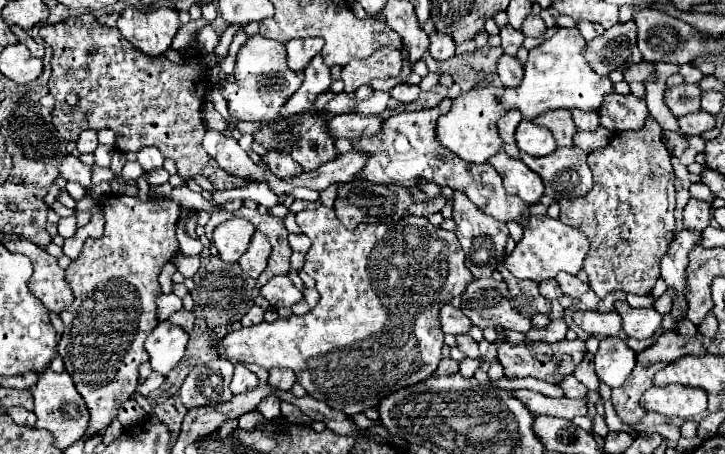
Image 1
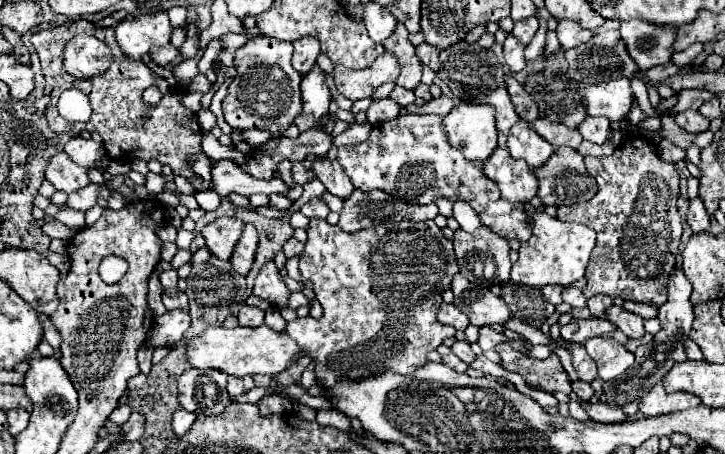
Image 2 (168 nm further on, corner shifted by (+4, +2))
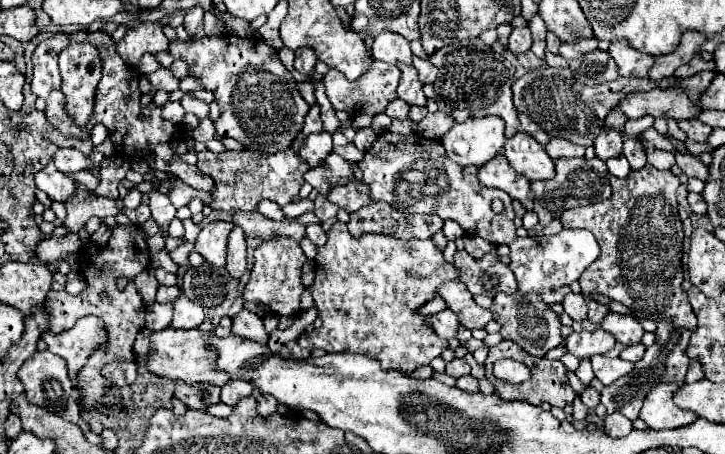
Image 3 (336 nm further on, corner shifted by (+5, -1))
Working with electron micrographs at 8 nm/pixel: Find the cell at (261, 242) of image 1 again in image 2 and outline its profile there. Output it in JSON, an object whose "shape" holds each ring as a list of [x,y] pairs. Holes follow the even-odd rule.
{"shape":[[[246,224],[244,230],[242,230],[242,236],[238,240],[238,244],[234,246],[234,252],[232,252],[232,268],[238,272],[238,274],[248,274],[250,268],[252,268],[252,262],[254,262],[254,252],[256,252],[256,246],[258,246],[258,234],[256,234],[256,228],[252,224]]]}

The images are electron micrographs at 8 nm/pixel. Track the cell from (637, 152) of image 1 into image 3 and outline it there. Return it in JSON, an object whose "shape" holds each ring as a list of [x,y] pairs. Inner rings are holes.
{"shape":[[[647,163],[639,171],[631,169],[631,173],[625,179],[609,175],[609,181],[613,187],[613,195],[607,201],[603,201],[601,205],[585,205],[585,207],[569,209],[563,211],[559,217],[563,227],[589,229],[595,235],[597,243],[601,245],[601,255],[593,261],[593,265],[587,267],[587,271],[579,279],[581,293],[585,297],[605,295],[633,309],[637,317],[645,317],[651,321],[669,321],[675,327],[687,327],[693,331],[697,327],[697,317],[689,307],[687,293],[681,289],[683,229],[681,229],[681,219],[677,215],[677,197],[675,197],[675,191],[679,187],[679,177],[673,175],[671,171],[657,171]]]}

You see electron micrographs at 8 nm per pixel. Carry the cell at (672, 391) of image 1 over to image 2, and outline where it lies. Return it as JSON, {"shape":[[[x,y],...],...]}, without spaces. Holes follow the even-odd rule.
{"shape":[[[656,384],[642,400],[640,400],[640,412],[646,418],[654,418],[654,416],[662,416],[662,414],[670,414],[670,412],[678,412],[678,410],[688,410],[698,406],[700,400],[698,396],[690,396],[686,392],[674,392],[668,394],[662,384]]]}

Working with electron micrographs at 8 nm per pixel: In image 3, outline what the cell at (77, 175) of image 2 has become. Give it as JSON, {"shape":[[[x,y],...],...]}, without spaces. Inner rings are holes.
{"shape":[[[49,163],[45,169],[41,169],[35,175],[35,183],[53,201],[63,201],[63,203],[77,191],[77,183],[69,175],[57,171],[57,167],[53,167],[53,163]]]}

